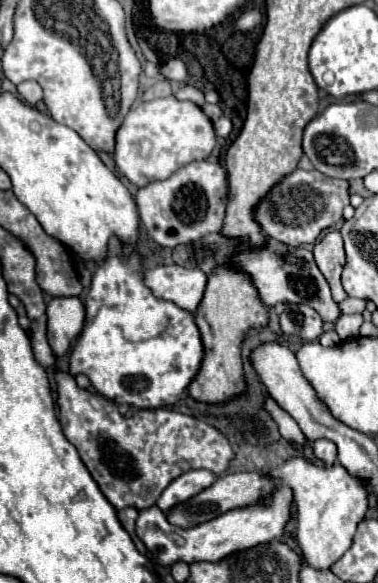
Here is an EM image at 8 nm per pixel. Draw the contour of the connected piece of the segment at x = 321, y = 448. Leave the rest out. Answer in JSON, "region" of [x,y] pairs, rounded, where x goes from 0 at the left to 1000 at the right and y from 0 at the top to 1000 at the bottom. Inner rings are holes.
{"region":[[[847,753],[847,756],[831,756],[825,760],[825,777],[857,791],[862,798],[878,798],[889,791],[889,763],[868,753]]]}

